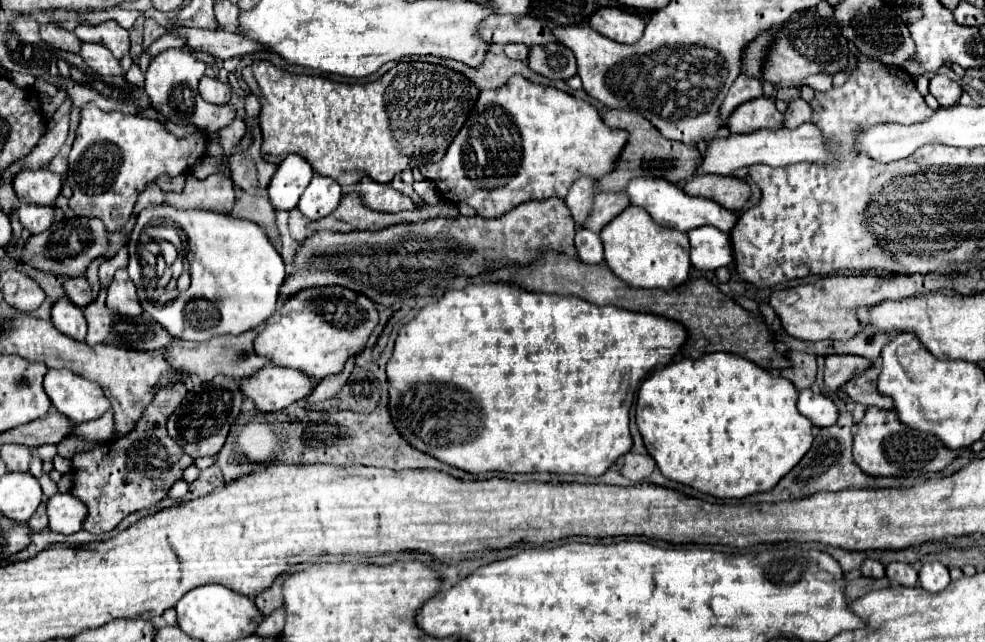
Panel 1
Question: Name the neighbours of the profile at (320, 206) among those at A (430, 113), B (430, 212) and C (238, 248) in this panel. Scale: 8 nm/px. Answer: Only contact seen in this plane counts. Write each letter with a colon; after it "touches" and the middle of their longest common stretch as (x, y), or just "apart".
A: touches (330, 177)
B: touches (328, 213)
C: apart

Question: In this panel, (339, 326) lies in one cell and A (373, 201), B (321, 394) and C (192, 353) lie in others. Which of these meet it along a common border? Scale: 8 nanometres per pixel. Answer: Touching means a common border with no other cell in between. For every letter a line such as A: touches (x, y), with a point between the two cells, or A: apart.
A: apart
B: touches (338, 371)
C: touches (255, 350)

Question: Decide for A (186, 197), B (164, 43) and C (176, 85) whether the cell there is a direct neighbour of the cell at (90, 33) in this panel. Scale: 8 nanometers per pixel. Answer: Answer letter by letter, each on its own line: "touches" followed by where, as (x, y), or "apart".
A: apart
B: apart
C: apart

